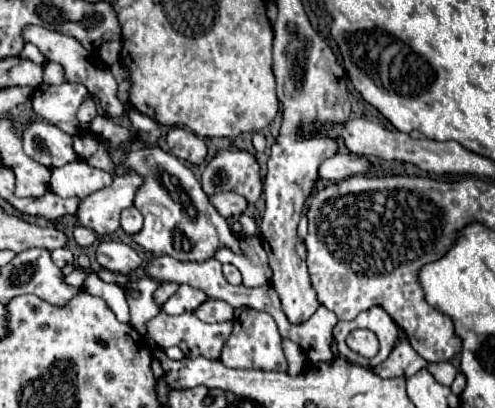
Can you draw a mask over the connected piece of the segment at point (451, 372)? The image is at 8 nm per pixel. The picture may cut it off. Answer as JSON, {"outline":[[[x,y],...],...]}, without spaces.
{"outline":[[[447,361],[429,363],[427,369],[429,369],[429,373],[431,373],[441,385],[451,385],[453,379],[455,379],[455,375],[457,375],[457,369],[455,369],[451,363],[447,363]]]}

